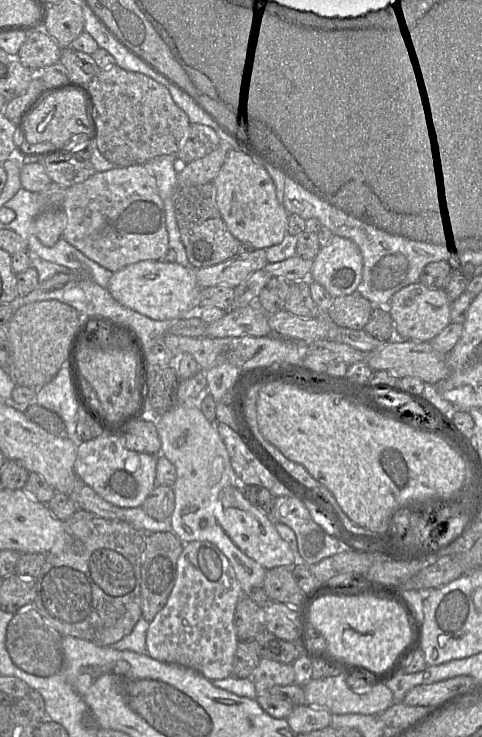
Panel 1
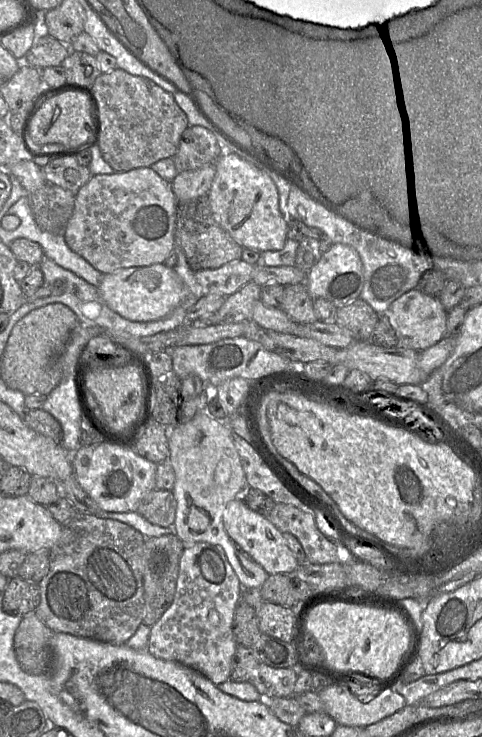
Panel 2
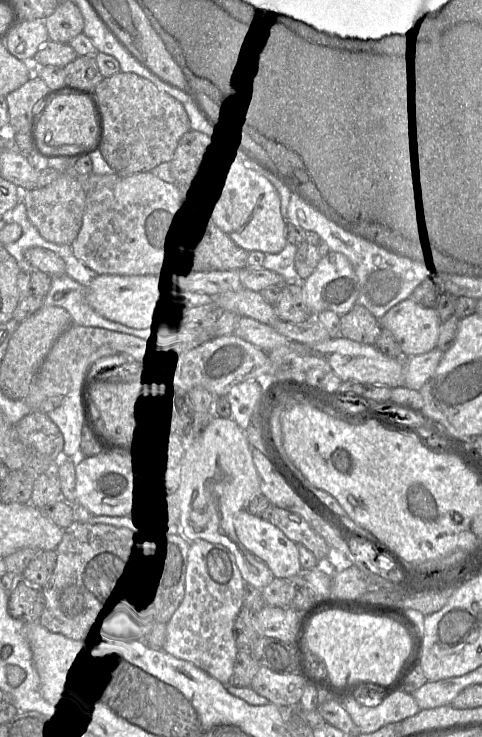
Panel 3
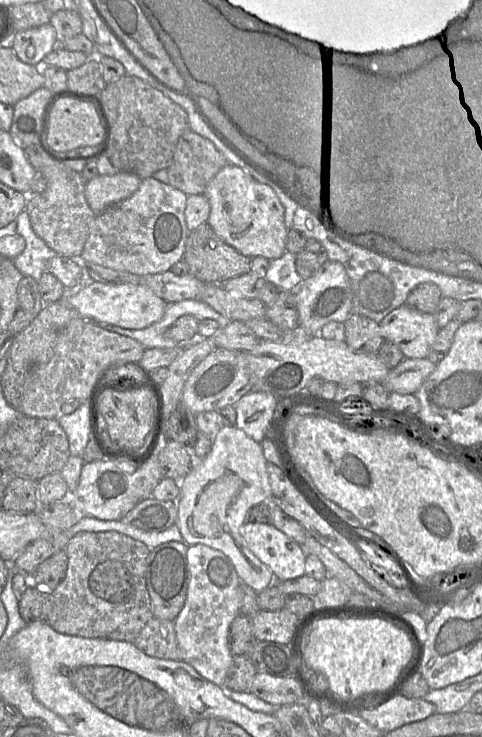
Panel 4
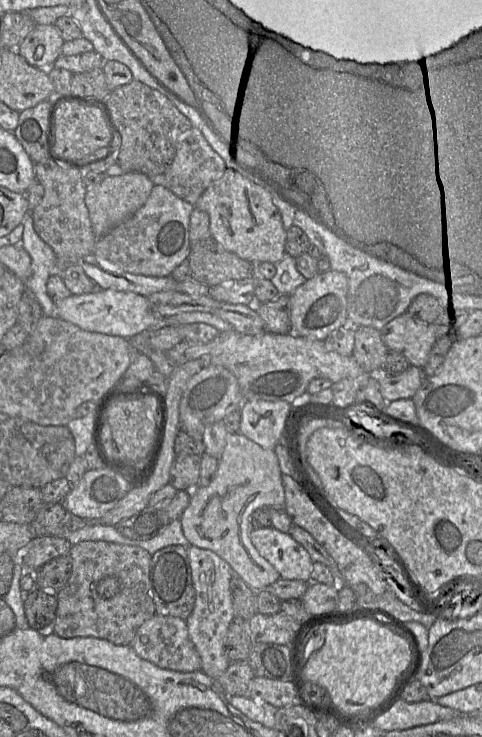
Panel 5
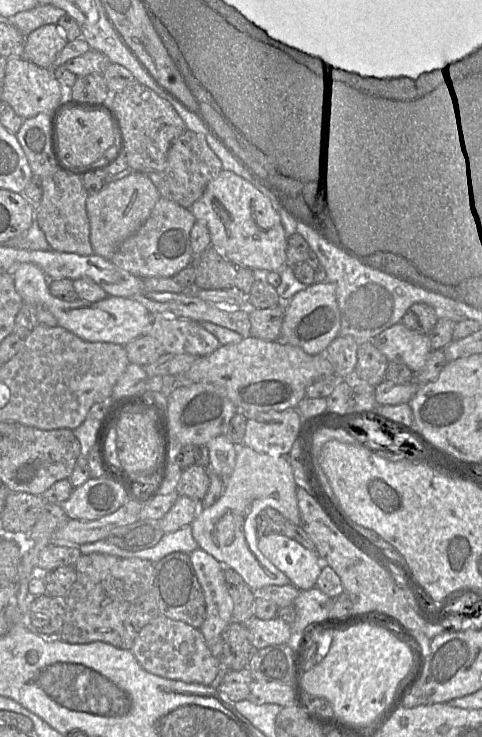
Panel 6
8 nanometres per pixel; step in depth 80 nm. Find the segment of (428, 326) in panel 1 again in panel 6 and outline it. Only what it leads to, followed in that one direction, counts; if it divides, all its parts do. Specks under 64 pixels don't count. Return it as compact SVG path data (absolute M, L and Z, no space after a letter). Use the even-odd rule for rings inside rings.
M402 322L389 327L371 342L388 361L402 362L414 374L424 368L432 351L431 341L427 334L411 330Z

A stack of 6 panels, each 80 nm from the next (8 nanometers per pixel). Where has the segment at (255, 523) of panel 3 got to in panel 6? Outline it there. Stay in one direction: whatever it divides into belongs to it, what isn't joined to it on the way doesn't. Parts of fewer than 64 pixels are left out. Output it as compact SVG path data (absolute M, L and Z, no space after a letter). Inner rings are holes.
M282 533L260 536L258 548L299 591L306 591L316 586L316 580L323 567L316 552L306 549Z

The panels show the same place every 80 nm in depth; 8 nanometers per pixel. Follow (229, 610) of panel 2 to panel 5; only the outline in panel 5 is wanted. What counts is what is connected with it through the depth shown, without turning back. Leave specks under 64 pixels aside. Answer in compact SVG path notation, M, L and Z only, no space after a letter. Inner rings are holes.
M189 546L187 553L195 590L194 608L186 619L188 634L201 660L199 671L219 681L230 664L224 648L224 639L228 627L236 617L230 590L234 572L225 560L211 550Z

